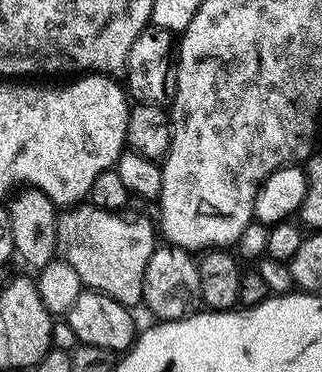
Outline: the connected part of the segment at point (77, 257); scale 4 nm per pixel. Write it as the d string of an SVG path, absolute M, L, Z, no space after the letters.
M83 202L77 206L70 206L65 209L59 215L58 225L56 226L56 242L58 243L57 255L61 260L66 262L68 266L72 266L72 270L76 270L76 274L80 274L83 285L87 289L102 292L108 298L116 298L116 302L127 306L136 306L142 304L142 291L144 290L144 270L148 267L148 258L152 258L156 247L156 241L154 241L154 232L156 236L156 228L149 224L146 220L125 220L124 215L119 214L117 211L110 211L104 208L98 208L91 202Z

